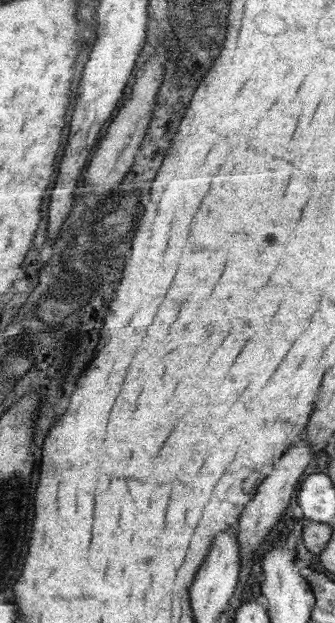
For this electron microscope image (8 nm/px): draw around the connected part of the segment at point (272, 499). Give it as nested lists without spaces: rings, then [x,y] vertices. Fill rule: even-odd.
[[[305,434],[299,439],[291,450],[283,456],[283,460],[279,460],[271,471],[271,474],[259,485],[259,490],[255,494],[255,500],[247,505],[247,510],[243,512],[238,525],[238,539],[241,548],[241,556],[253,556],[253,552],[257,552],[257,548],[269,538],[269,534],[275,530],[275,526],[279,524],[279,520],[283,518],[287,506],[291,504],[291,500],[295,498],[297,486],[305,474],[305,470],[309,468],[313,460],[313,452],[311,452],[311,445],[305,439]]]

